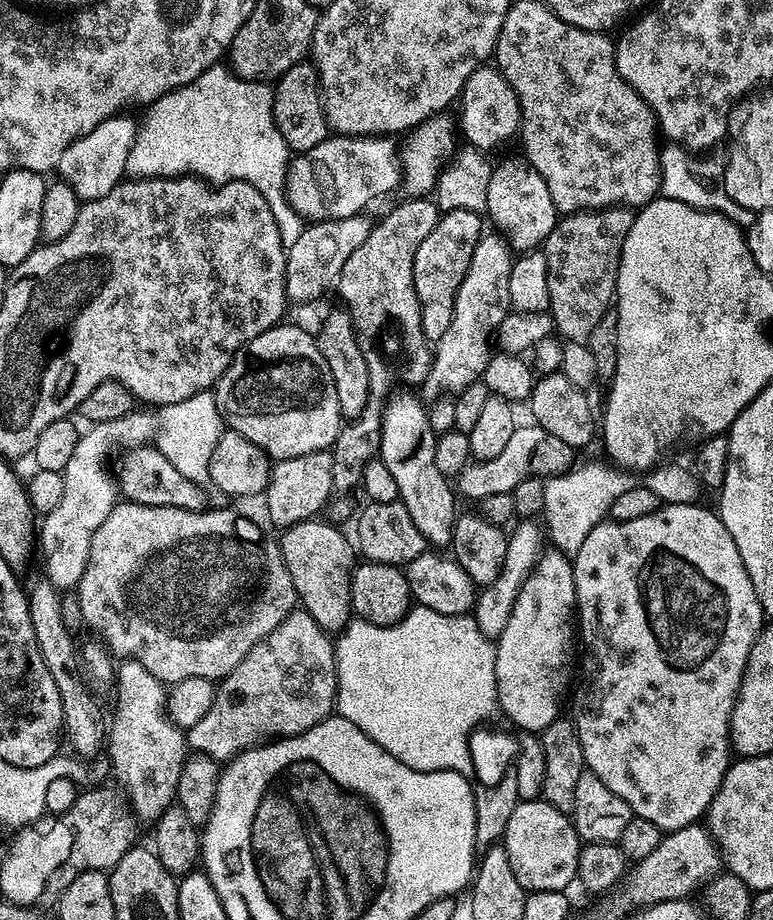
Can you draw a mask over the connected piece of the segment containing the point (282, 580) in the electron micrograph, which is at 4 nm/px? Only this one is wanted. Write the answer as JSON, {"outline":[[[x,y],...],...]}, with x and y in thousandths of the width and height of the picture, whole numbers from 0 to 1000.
{"outline":[[[169,546],[151,547],[137,567],[127,572],[101,647],[110,679],[125,687],[120,688],[146,714],[184,720],[217,746],[241,737],[288,739],[386,661],[361,590],[345,587],[329,566],[295,552],[247,557]]]}

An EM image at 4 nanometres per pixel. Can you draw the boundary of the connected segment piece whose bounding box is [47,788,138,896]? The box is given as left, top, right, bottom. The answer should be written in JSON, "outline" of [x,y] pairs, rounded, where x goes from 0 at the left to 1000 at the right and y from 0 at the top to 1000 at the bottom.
{"outline":[[[116,858],[105,860],[87,882],[71,890],[72,895],[88,901],[87,910],[92,912],[92,920],[84,937],[62,955],[61,968],[70,974],[76,973],[85,962],[111,945],[141,947],[177,914],[179,892],[162,866],[151,858]]]}

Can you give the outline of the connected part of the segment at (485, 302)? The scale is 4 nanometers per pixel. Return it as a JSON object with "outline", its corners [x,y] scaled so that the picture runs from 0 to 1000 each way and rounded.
{"outline":[[[633,250],[622,255],[618,267],[613,270],[613,280],[608,283],[608,293],[603,296],[603,302],[592,313],[587,328],[587,346],[582,346],[577,363],[572,363],[572,367],[563,371],[559,401],[546,418],[550,436],[560,437],[581,428],[594,428],[603,420],[625,410],[639,386],[636,373],[642,355],[662,335],[660,293],[664,282],[665,272],[648,253]]]}

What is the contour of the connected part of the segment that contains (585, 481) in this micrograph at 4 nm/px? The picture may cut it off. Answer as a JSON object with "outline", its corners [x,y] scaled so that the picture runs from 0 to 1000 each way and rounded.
{"outline":[[[753,502],[744,503],[734,513],[724,517],[710,518],[704,525],[704,550],[701,555],[706,578],[713,592],[723,600],[734,604],[743,604],[752,596],[763,577],[768,576],[768,572],[780,568],[785,561],[790,558],[796,542],[806,536],[824,529],[825,522],[819,514],[802,510],[801,508],[776,502]]]}

